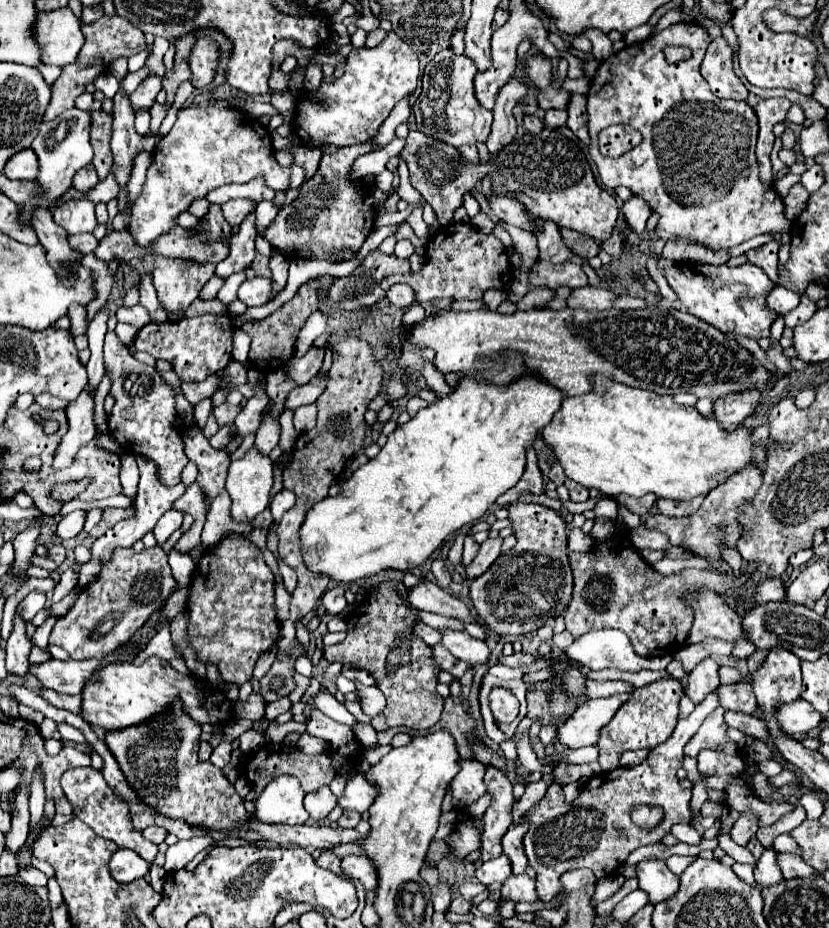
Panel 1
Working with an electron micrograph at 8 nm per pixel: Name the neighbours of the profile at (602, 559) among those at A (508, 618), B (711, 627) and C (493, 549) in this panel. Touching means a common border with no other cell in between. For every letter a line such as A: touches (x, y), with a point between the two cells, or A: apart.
A: touches (573, 581)
B: touches (690, 607)
C: apart

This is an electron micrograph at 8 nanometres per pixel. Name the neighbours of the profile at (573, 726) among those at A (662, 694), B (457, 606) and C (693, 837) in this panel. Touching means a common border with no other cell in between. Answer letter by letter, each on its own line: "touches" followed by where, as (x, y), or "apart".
A: touches (612, 717)
B: apart
C: apart

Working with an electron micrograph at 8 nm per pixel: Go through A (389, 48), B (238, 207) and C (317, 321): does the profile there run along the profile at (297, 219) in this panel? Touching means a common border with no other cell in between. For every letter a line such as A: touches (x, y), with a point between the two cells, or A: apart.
A: touches (354, 144)
B: apart
C: apart

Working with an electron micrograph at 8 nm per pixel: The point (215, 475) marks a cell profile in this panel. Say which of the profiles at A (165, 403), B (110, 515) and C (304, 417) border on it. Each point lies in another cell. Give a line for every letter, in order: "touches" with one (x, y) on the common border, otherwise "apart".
A: touches (183, 447)
B: apart
C: apart

